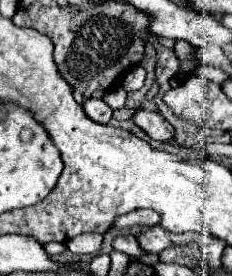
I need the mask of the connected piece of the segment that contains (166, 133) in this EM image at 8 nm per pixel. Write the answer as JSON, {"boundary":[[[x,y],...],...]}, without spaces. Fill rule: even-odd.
{"boundary":[[[135,110],[133,116],[135,124],[145,130],[153,140],[159,142],[169,142],[175,136],[175,128],[157,112],[149,112],[149,110]]]}

